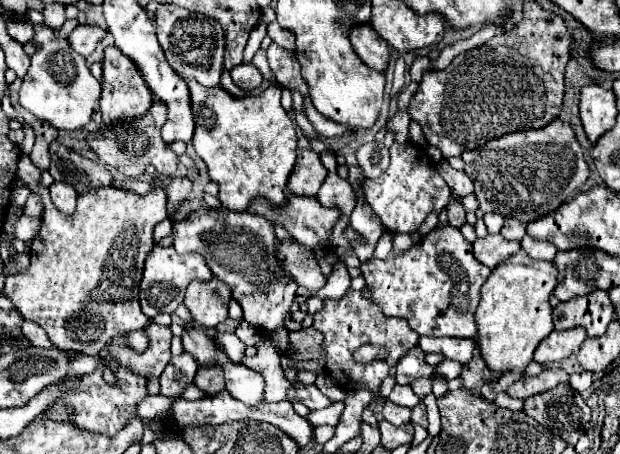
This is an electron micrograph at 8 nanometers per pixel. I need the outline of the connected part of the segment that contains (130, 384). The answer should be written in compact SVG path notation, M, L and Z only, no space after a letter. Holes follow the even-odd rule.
M102 356L102 358L114 370L118 384L116 386L106 384L100 370L96 370L94 374L84 374L84 376L80 376L80 382L82 382L80 390L70 392L70 394L62 396L60 400L56 400L56 404L48 410L50 418L56 418L56 420L72 418L84 430L114 436L120 428L124 428L126 420L136 416L136 404L146 396L146 380L140 380L140 376L132 376L130 372L120 372L120 368L116 368L116 364L112 364L112 360L108 360L108 356ZM70 412L74 412L74 416L70 416Z

